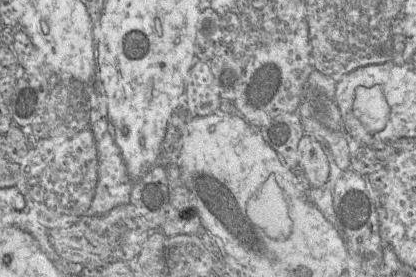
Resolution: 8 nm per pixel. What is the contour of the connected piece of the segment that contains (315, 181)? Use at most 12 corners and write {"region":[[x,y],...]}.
{"region":[[304,134],[298,166],[312,188],[326,185],[330,163],[317,138]]}

